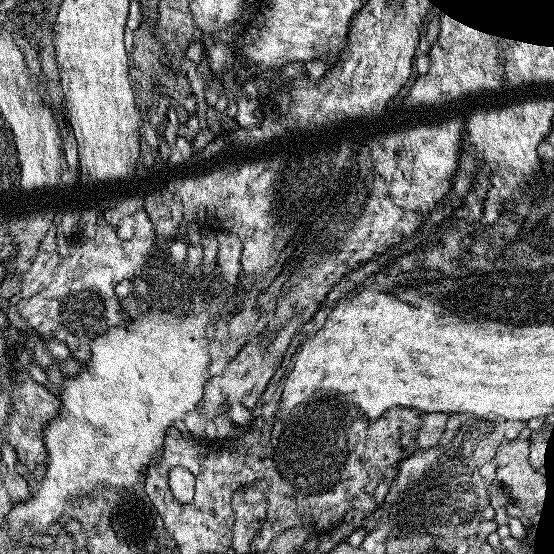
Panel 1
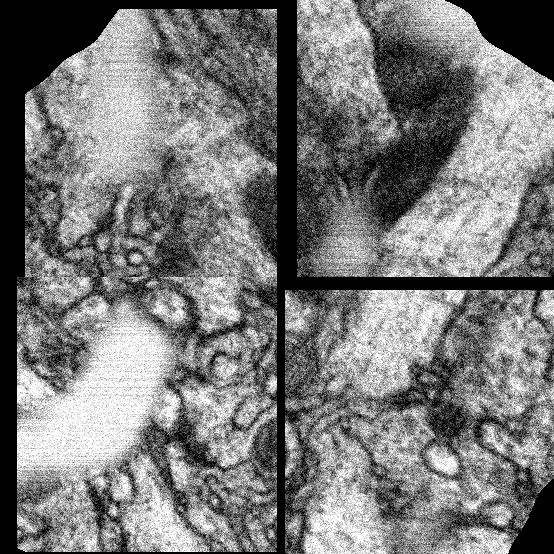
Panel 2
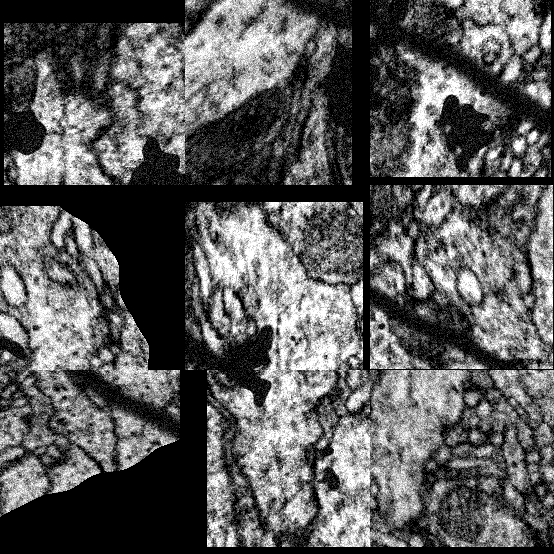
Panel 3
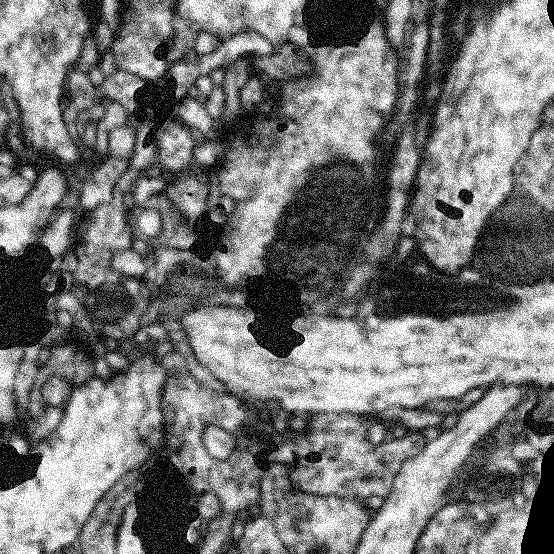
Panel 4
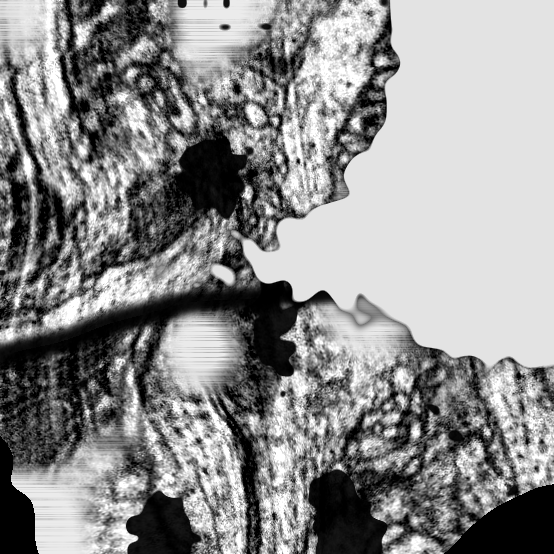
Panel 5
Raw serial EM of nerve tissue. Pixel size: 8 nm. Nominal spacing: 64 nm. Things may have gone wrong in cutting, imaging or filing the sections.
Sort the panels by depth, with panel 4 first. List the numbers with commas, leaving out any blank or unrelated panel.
4, 2, 3, 5, 1

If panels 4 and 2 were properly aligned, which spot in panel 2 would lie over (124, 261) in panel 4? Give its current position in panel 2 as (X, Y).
(247, 412)

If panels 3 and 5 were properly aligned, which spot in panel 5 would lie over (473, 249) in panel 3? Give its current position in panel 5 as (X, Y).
(237, 83)

